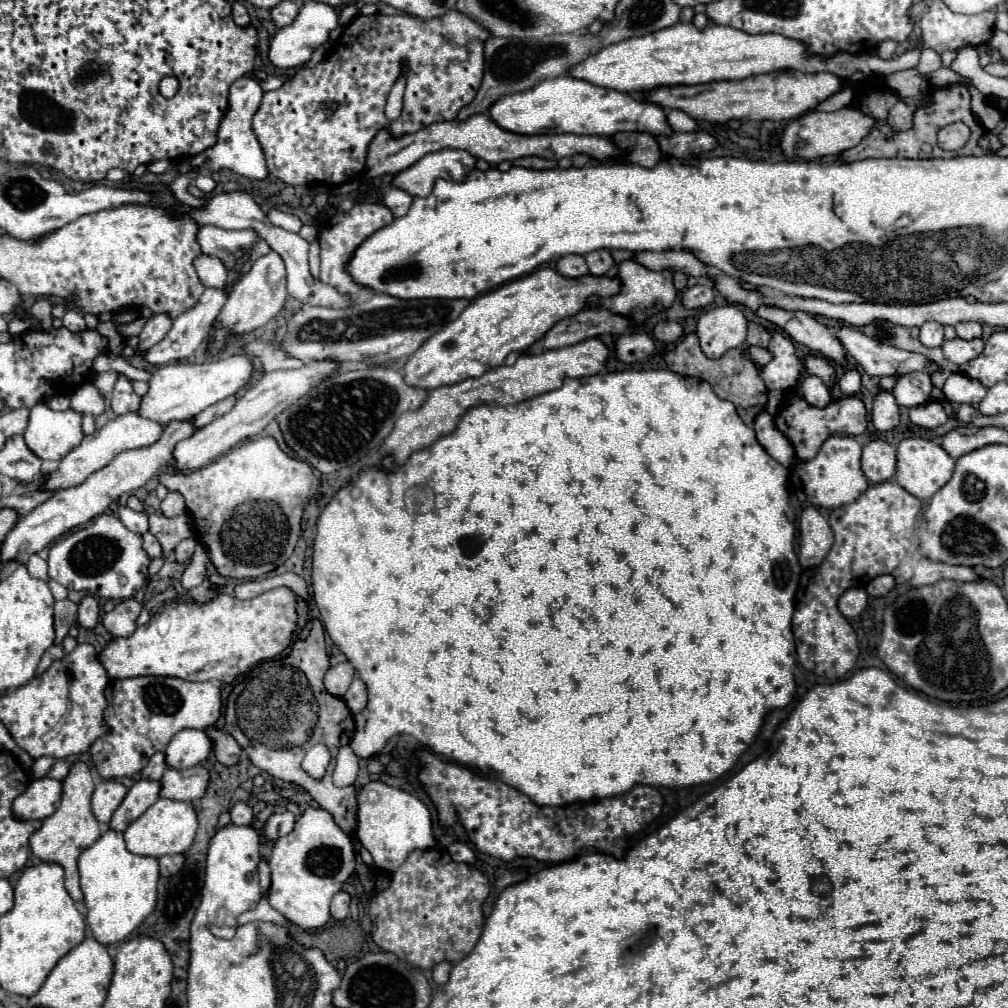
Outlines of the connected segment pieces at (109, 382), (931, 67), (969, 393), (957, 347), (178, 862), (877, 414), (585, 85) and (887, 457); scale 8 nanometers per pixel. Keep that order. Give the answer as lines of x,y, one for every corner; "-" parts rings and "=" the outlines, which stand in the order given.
100,372
100,374
96,374
96,378
94,378
94,386
96,386
102,394
108,396
108,394
112,392
112,388
114,388
116,378
118,378
118,374
114,374
114,372
=
922,48
922,58
920,58
920,64
918,64
918,72
926,76
926,74
938,70
940,66
942,66
940,54
936,54
936,52
930,50
930,48
=
954,372
948,376
944,384
944,396
952,404
972,404
976,406
986,396
986,386
962,372
=
954,338
954,340
946,340
942,344
942,352
944,352
946,360
952,362
954,366
960,366
960,364
974,360
974,356
980,356
982,350
984,350
982,338
972,338
972,340
=
180,854
162,856
162,858
158,858
158,864
160,864
160,876
162,878
170,878
176,872
180,872
180,868
184,864
184,856
180,856
=
878,392
874,396
874,410
872,410
872,422
876,430
892,430
900,422
900,408
896,404
896,398
892,392
=
558,76
542,80
538,86
498,98
490,106
490,118
508,132
514,134
596,134
612,136
614,132
648,132
652,136
672,136
672,128
666,120
666,112
656,104
638,100
630,94
600,88
590,82
=
872,440
862,448
862,472
870,482
882,482
894,476
896,450
884,440

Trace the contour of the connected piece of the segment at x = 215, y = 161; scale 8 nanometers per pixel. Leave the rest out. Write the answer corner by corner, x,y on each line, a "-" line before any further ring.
240,78
236,80
232,86
230,86
230,96
228,96
228,110
220,122
220,128
218,128
218,134
216,134
216,144
210,146
208,150
196,154
196,156
190,156
186,160
182,160
182,164
188,164
192,168
202,168
204,162
208,160
210,156
210,172
218,172
218,170
232,170
240,176
246,176
246,178
256,178
256,180
262,180
268,176
268,170
266,170
266,160
264,160
264,152
256,140
256,134
252,132
252,118
262,102
262,88
256,80
252,78

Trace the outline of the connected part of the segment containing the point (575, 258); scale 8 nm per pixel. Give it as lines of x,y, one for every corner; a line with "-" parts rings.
568,254
568,256
558,258
556,270
568,278
580,278
580,276
588,274
586,260
584,260
584,256
578,256
578,254

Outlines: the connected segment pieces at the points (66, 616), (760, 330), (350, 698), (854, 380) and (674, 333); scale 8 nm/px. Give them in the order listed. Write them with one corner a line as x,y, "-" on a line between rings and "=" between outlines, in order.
60,600
54,604
54,630
56,630
56,640
54,644
60,644
66,636
68,630
76,624
78,618
78,604
72,600
=
750,322
748,324
750,328
750,346
768,346
770,344
770,330
764,328
762,324
756,324
756,322
=
354,676
352,684
350,684
350,688
348,688
348,692
344,694
342,700
346,702
346,706
350,708
352,714
360,712
366,706
366,684
358,676
=
850,368
850,370
846,370
844,374
842,374
842,378
840,378
840,390
846,394
846,396
852,396
852,394
856,394
858,390
860,390
860,372
858,370
854,370
854,368
=
660,320
654,330
652,330
654,338
656,340
662,340
662,342
676,342
680,336
682,336
682,326
674,320

